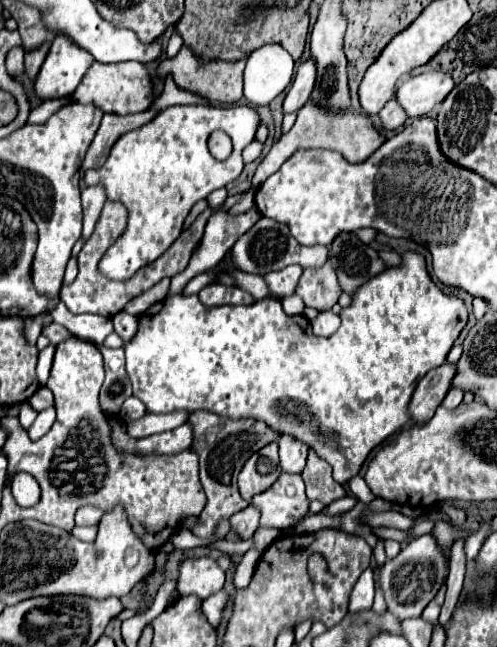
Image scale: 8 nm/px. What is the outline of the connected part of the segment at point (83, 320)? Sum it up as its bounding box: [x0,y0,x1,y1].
[51,303,113,345]

